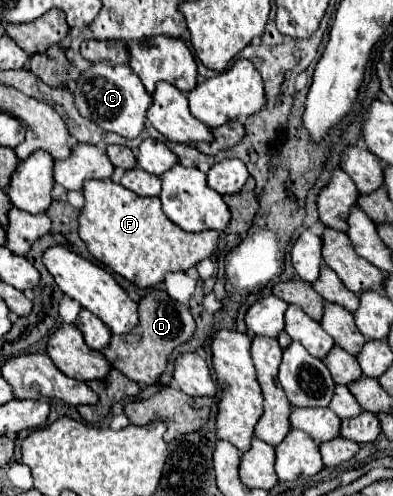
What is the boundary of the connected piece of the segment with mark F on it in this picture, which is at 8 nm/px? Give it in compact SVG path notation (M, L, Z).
M87 180L83 186L85 206L79 214L79 236L89 252L107 268L121 274L137 288L151 288L169 272L185 272L197 262L211 258L219 244L217 232L191 234L173 224L161 212L159 198L141 198L111 180Z

